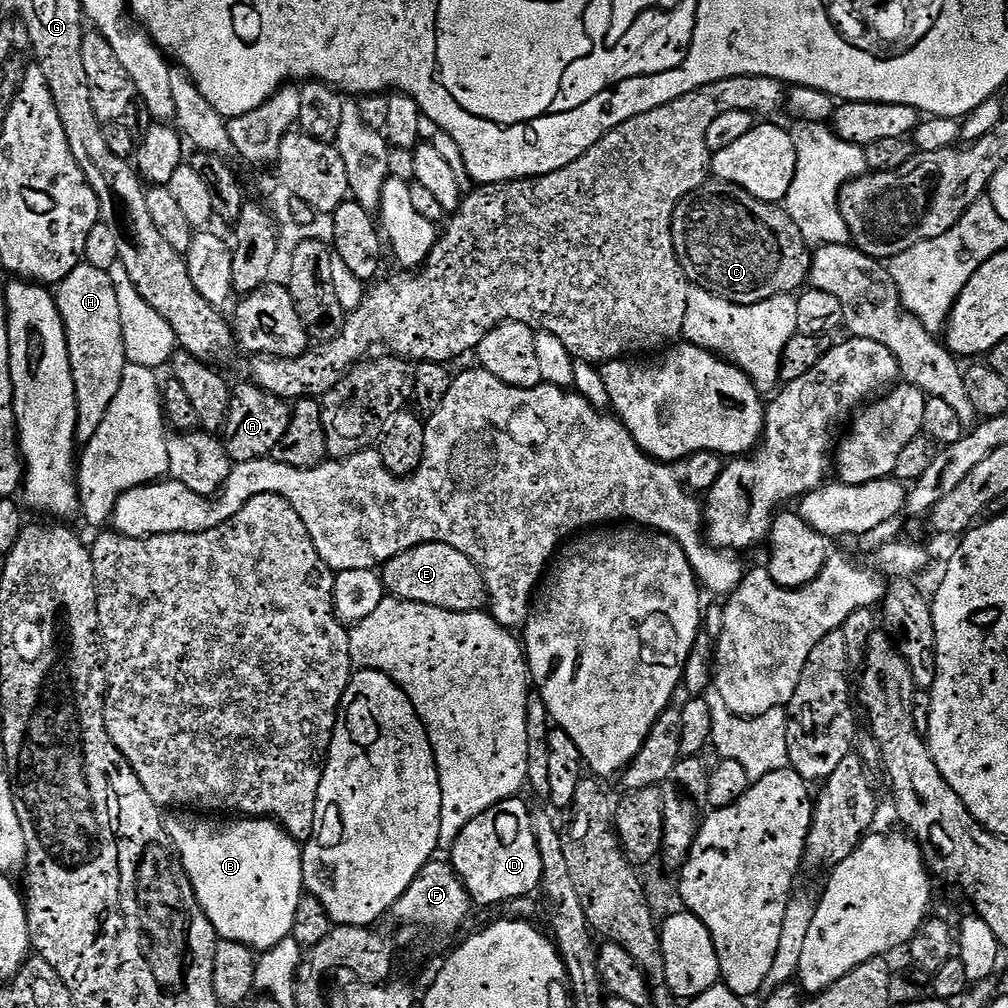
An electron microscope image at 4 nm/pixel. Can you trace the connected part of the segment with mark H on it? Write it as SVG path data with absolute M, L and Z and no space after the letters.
M82 262L55 289L56 305L66 330L70 366L76 391L76 439L87 442L98 434L106 410L122 386L122 376L129 364L122 338L122 317L118 312L118 295L108 272Z

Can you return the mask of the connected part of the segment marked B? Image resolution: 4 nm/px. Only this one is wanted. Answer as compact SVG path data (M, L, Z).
M212 818L200 819L204 820L167 821L166 831L171 847L174 849L179 863L182 865L183 875L186 877L187 883L196 897L196 901L200 903L200 909L207 914L208 921L214 926L217 937L245 944L246 947L253 950L267 950L278 946L283 940L289 939L292 935L292 927L294 926L294 914L298 914L298 902L300 901L300 897L305 895L306 892L304 886L304 858L301 845L293 840L279 824L263 818L236 818L233 819L236 820L233 824L215 824L212 821L215 819Z

